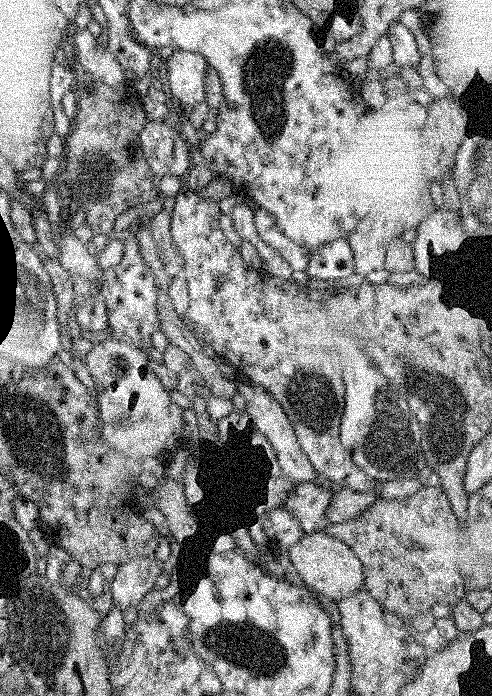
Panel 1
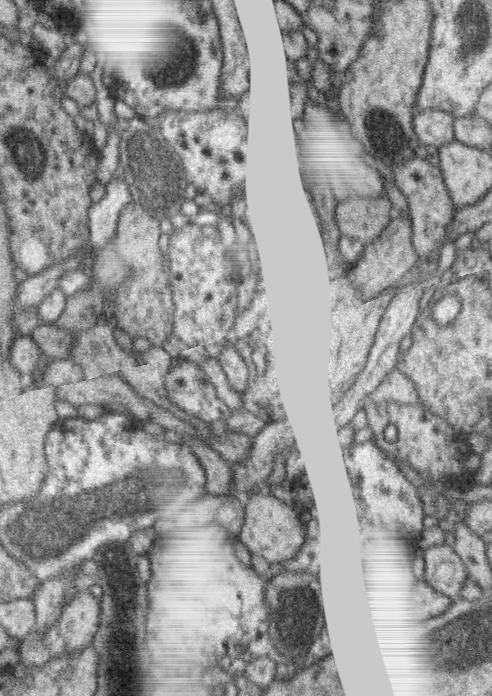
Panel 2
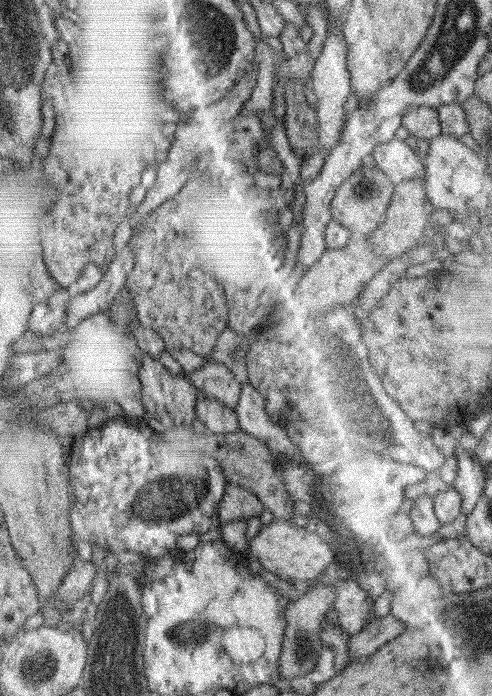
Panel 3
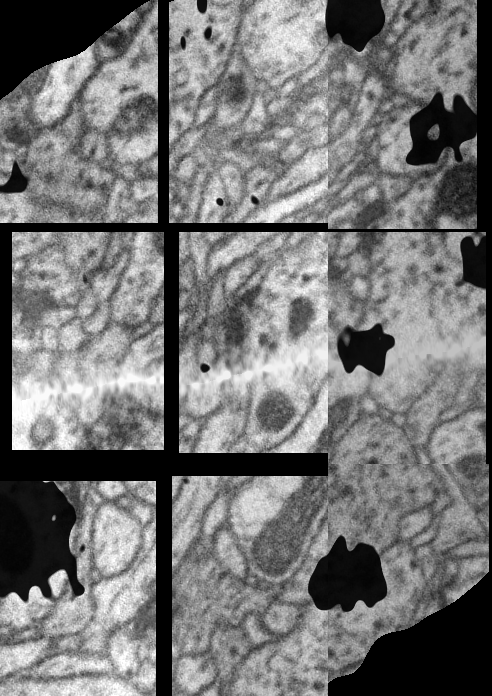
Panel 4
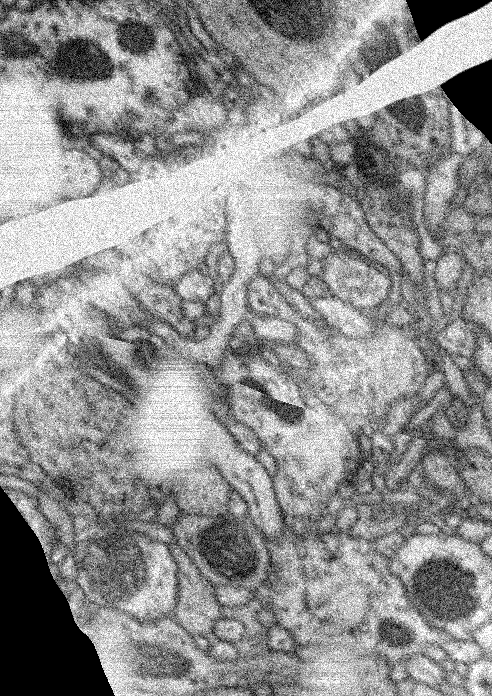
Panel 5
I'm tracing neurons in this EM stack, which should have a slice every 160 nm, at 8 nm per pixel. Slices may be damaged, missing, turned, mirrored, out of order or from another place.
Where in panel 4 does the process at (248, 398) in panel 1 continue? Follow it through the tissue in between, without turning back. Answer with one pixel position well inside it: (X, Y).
(119, 599)

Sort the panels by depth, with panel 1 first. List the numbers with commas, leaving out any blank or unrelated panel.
1, 4, 5, 3, 2

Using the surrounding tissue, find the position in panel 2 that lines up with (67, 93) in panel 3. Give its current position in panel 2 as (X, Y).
(23, 91)

